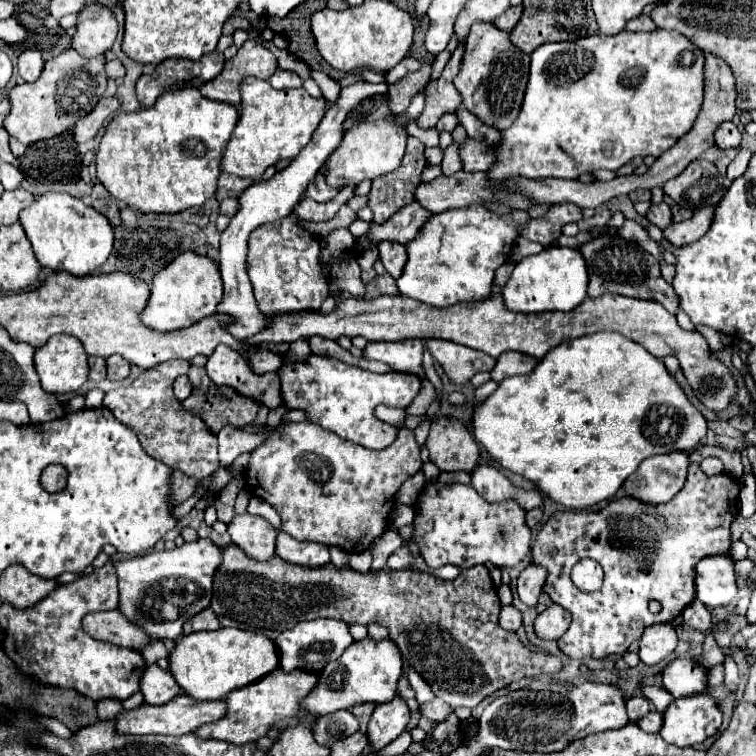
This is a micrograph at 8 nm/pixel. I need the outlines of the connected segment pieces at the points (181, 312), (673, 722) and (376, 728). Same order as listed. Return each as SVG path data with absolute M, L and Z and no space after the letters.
M185 251L153 277L151 295L145 309L139 313L139 319L153 331L185 329L197 323L199 319L213 315L221 297L223 297L223 283L219 277L217 263L211 261L209 257Z
M707 695L675 699L663 713L661 737L677 747L693 747L715 735L721 727L721 711Z
M395 697L389 703L377 705L367 725L367 741L373 751L381 751L393 739L397 739L409 723L409 707Z

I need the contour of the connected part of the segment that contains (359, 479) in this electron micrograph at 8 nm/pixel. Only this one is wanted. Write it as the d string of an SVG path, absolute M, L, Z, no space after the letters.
M301 421L287 423L281 429L271 429L277 433L259 445L249 459L245 471L247 489L265 499L281 517L281 529L295 537L297 541L315 541L327 547L339 547L345 553L367 551L377 537L381 537L389 527L389 513L395 507L395 493L405 479L415 475L421 469L419 445L411 429L399 429L395 443L383 451L371 451L353 441L341 439L323 427Z

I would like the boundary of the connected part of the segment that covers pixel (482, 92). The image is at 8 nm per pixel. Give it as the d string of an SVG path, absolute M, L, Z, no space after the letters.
M479 21L477 25L473 25L465 43L461 71L453 81L463 97L463 107L475 113L483 123L495 129L507 129L521 109L527 77L529 55L509 41L507 31L497 29L493 23L487 21Z

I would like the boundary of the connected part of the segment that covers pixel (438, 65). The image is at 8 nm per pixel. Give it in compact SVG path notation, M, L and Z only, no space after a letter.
M444 50L443 52L441 52L440 54L436 56L432 64L432 74L431 74L431 79L429 83L433 82L440 76L440 73L443 71L450 57L451 57L451 52L447 50Z

